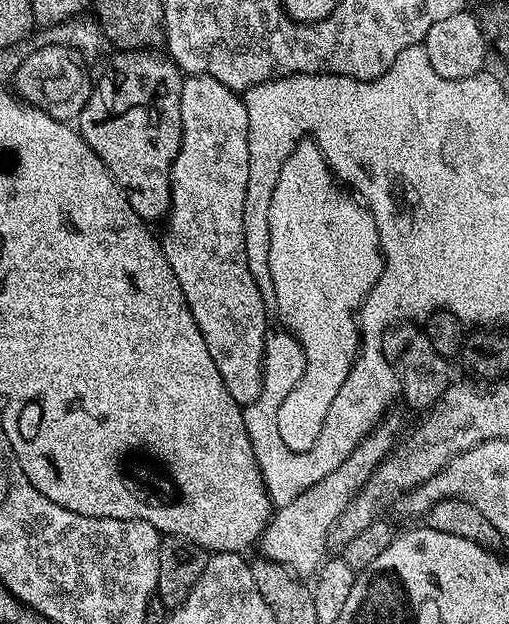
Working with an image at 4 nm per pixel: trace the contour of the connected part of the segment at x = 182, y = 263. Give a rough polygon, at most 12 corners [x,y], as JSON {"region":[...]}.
{"region":[[182,85],[162,246],[241,405],[266,301],[244,244],[246,105]]}

